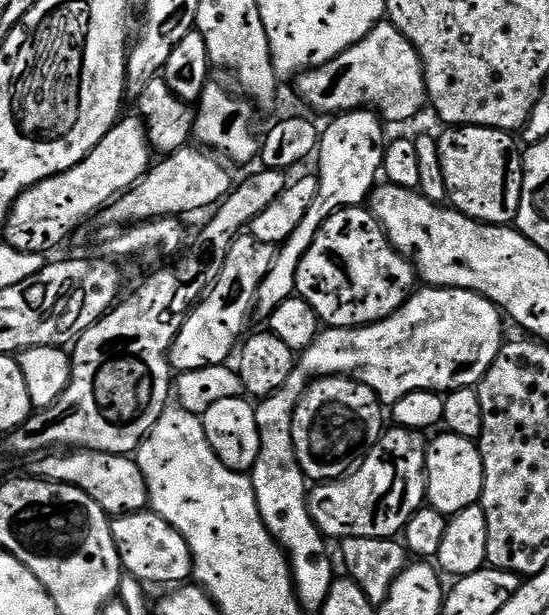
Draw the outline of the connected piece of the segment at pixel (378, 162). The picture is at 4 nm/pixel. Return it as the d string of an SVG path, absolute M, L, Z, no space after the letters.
M357 110L355 112L341 112L325 127L320 134L320 172L316 176L318 194L314 194L314 202L310 202L310 210L306 210L302 222L298 222L294 234L286 238L284 244L279 245L277 254L272 259L270 270L266 278L258 286L254 301L254 313L260 322L267 321L269 314L286 298L296 292L296 271L302 262L304 252L310 250L310 242L318 238L318 230L339 208L359 208L372 195L382 176L384 166L384 150L386 135L384 136L385 121L372 110Z

